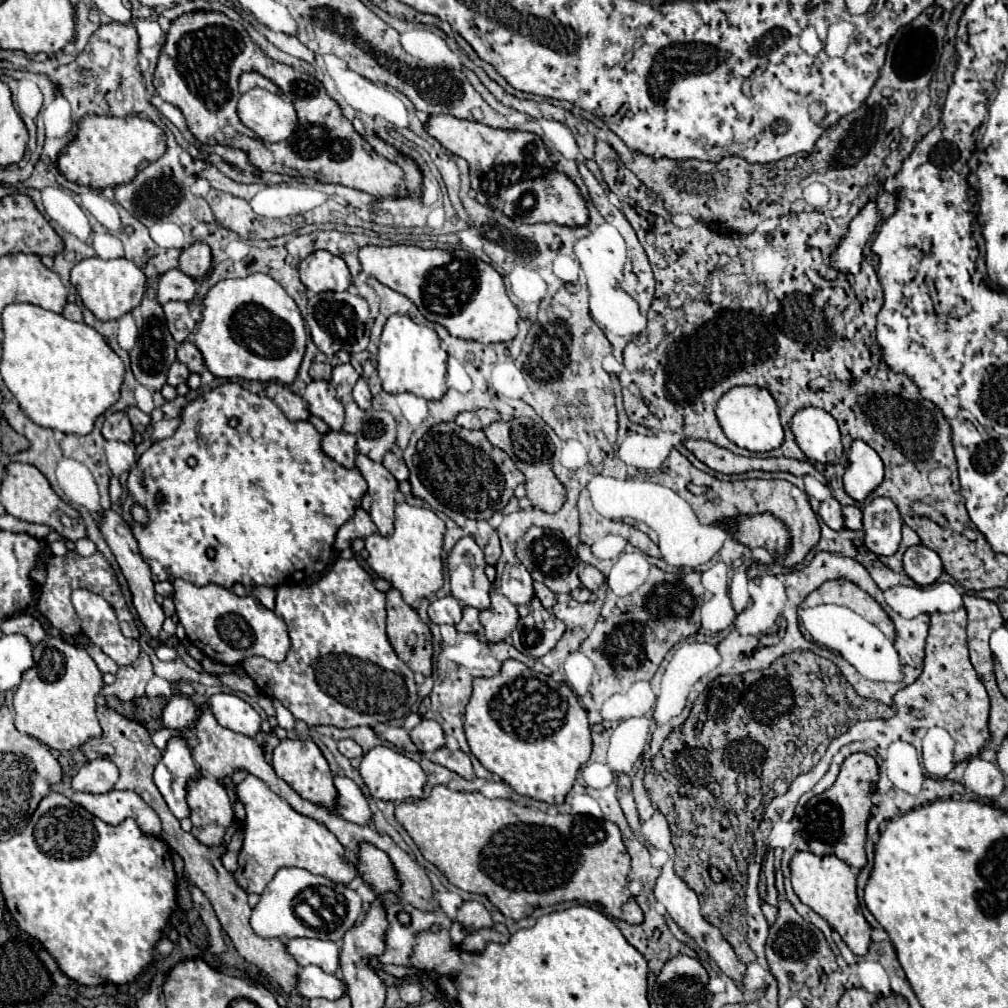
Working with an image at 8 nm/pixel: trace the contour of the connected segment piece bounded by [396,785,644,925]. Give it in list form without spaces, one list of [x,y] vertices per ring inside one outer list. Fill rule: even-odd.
[[[436,785],[426,799],[400,803],[396,807],[396,819],[410,833],[424,859],[434,863],[452,885],[486,895],[508,919],[520,921],[536,907],[580,901],[600,905],[606,915],[630,925],[644,921],[642,909],[628,891],[630,855],[622,843],[622,833],[612,821],[590,815],[548,815],[538,809],[514,805],[508,799],[488,799],[482,793],[450,791],[444,785]]]

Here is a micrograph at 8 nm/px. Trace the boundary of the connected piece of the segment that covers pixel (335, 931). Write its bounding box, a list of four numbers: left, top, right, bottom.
[250,867,362,941]

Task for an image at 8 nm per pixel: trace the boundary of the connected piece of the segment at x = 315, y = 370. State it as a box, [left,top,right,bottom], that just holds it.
[309,363,332,381]

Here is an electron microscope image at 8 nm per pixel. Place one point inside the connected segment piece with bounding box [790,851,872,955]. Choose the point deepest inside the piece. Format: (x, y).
(826, 884)

